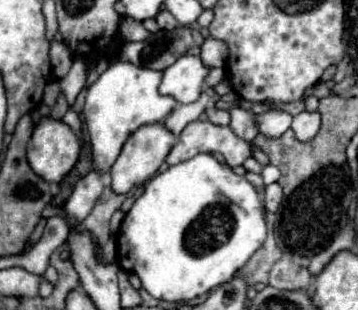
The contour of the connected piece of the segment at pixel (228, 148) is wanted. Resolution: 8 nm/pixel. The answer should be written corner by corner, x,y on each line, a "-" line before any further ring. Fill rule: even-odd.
194,121
182,131
178,143
166,157
166,163
178,165
198,153
220,153
230,167
242,165
252,155
250,145
240,139
228,125
220,127
212,125
210,121

